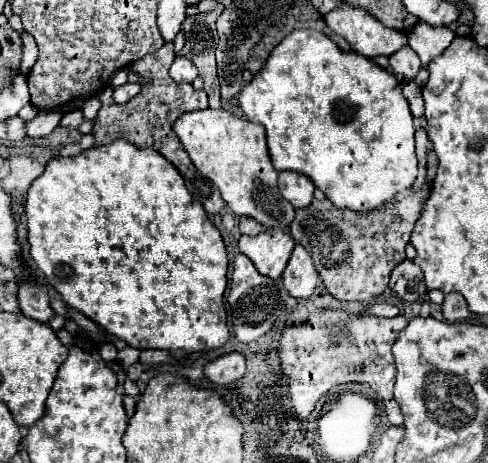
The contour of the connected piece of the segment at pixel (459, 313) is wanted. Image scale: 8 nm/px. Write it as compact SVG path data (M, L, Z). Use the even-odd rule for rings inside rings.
M450 293L450 295L446 295L446 299L442 303L442 315L446 321L454 323L454 321L470 319L472 313L470 313L470 309L460 293Z

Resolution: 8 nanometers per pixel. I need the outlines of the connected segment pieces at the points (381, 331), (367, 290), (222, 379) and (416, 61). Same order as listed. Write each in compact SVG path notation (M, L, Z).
M320 309L312 313L308 321L286 327L278 343L278 359L280 369L292 387L292 399L296 399L300 403L300 409L308 413L308 407L312 407L312 403L316 405L318 399L332 387L344 383L364 383L370 385L370 389L374 389L386 403L390 425L402 425L404 417L392 395L396 365L390 349L406 325L408 321L402 315L384 319L374 315L352 315L342 309Z
M432 149L428 151L426 161L426 185L420 191L406 189L374 211L354 213L350 209L338 209L330 199L314 199L306 209L296 211L290 235L312 255L320 279L328 293L338 301L370 301L382 295L392 269L406 259L404 249L410 241L412 227L422 213L422 203L428 199L430 183L438 169L438 157Z
M228 353L222 355L220 359L208 363L204 367L204 375L208 377L208 381L212 381L214 385L230 385L234 381L238 381L244 375L244 357L240 353Z
M412 47L400 49L400 53L394 53L388 61L390 61L390 71L396 75L402 75L406 79L414 79L422 67L420 57Z

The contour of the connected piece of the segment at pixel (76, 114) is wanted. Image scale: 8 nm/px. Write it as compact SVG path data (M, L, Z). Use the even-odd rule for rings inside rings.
M78 109L78 111L68 111L68 113L64 113L62 119L60 119L60 127L72 127L72 129L76 129L82 121L84 121L84 119L82 119L82 111L80 111L80 109Z

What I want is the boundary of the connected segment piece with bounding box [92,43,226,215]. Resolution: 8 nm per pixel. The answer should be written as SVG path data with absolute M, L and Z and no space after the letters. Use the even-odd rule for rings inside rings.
M166 43L162 49L158 49L156 53L150 53L148 57L142 57L140 61L134 61L130 65L130 71L138 73L138 81L144 83L142 91L138 95L134 95L128 103L118 105L112 99L112 89L106 87L104 91L100 91L96 97L100 99L100 111L96 115L94 127L92 127L92 135L94 135L94 145L108 145L114 139L128 139L130 143L134 143L136 147L152 147L158 153L162 153L184 177L188 191L192 193L192 197L196 201L200 201L206 209L208 215L214 213L222 213L226 203L218 191L218 187L208 181L206 177L202 177L196 167L192 165L190 157L186 155L182 143L178 141L178 135L172 131L172 123L188 111L196 111L196 109L206 109L208 107L208 97L206 91L196 91L192 85L188 83L174 83L168 75L168 69L174 61L174 45Z

